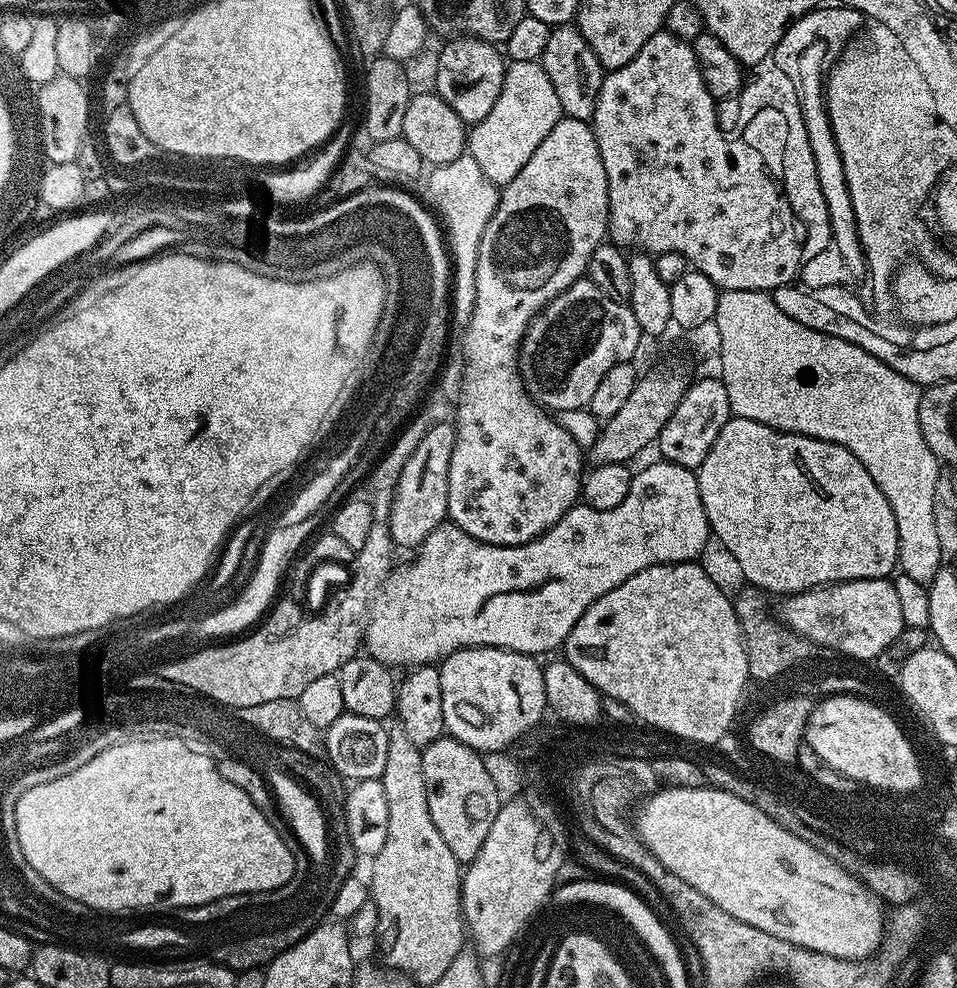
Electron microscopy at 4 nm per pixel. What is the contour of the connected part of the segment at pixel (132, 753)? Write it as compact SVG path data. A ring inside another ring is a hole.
M157 735L155 738L131 740L125 744L112 746L96 755L89 755L84 763L69 767L66 774L54 778L50 782L42 782L26 794L22 794L16 806L16 829L18 842L22 846L22 854L26 854L26 862L38 870L43 883L53 893L76 904L90 906L97 914L104 912L128 912L131 908L196 908L199 904L211 904L227 896L237 896L247 892L264 892L278 890L292 881L294 874L294 858L290 850L278 838L278 833L266 818L262 818L262 810L250 802L234 782L226 782L216 768L216 761L207 751L193 746L183 740Z

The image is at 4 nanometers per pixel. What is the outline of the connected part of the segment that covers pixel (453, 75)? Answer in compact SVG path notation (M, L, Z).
M458 36L445 44L448 45L441 50L440 57L436 60L434 91L464 120L465 125L482 122L482 118L486 118L486 114L494 110L498 94L502 94L505 57L497 45L479 40L476 36Z

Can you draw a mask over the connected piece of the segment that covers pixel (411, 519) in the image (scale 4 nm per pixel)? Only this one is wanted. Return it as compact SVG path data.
M429 423L422 442L418 442L414 454L410 454L410 458L402 466L402 474L396 487L392 489L392 504L388 508L387 522L392 543L397 549L419 549L430 534L430 530L448 520L450 454L454 450L455 441L455 423Z

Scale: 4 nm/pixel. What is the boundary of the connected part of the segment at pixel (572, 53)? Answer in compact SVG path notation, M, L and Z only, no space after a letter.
M575 23L558 24L551 29L546 48L538 63L546 70L546 78L550 78L555 92L558 93L561 113L575 120L591 121L606 69L598 62L598 54L594 54L590 42L582 38Z

